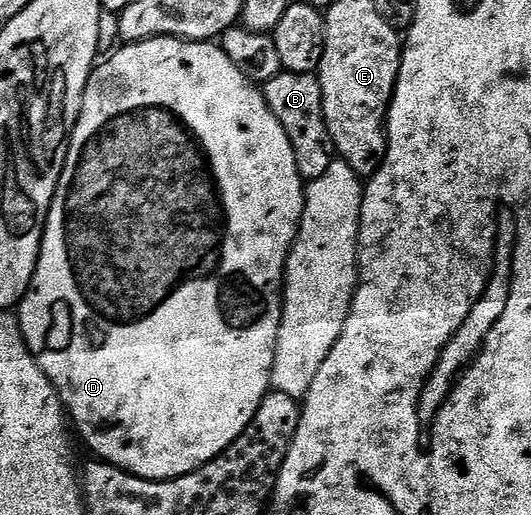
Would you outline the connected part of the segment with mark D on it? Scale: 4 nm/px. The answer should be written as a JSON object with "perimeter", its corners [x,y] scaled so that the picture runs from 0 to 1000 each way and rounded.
{"perimeter":[[[296,70],[284,78],[239,85],[224,95],[209,117],[196,118],[198,115],[194,115],[169,142],[169,157],[154,184],[154,212],[147,223],[147,235],[137,256],[132,258],[132,278],[124,282],[124,313],[117,324],[117,344],[87,425],[87,443],[79,450],[79,483],[72,495],[72,515],[55,563],[45,571],[41,588],[32,592],[30,612],[34,629],[41,635],[41,652],[49,658],[53,680],[64,689],[75,718],[83,718],[83,726],[107,757],[109,769],[117,777],[117,790],[124,794],[130,821],[136,825],[145,852],[149,847],[177,876],[175,883],[183,891],[196,893],[203,901],[217,901],[245,924],[262,924],[273,932],[330,932],[347,920],[362,920],[371,909],[399,897],[399,889],[407,889],[422,874],[429,874],[429,866],[437,866],[437,858],[444,858],[444,850],[452,850],[452,843],[460,843],[467,819],[475,819],[482,796],[490,796],[493,775],[501,771],[503,761],[510,759],[508,720],[520,687],[520,664],[531,623],[531,561],[539,534],[539,503],[546,482],[554,476],[565,423],[573,416],[576,367],[565,330],[557,322],[557,299],[550,276],[542,268],[542,260],[535,260],[535,245],[527,245],[520,221],[512,221],[495,173],[480,157],[467,153],[409,83],[333,78],[330,70]]]}

